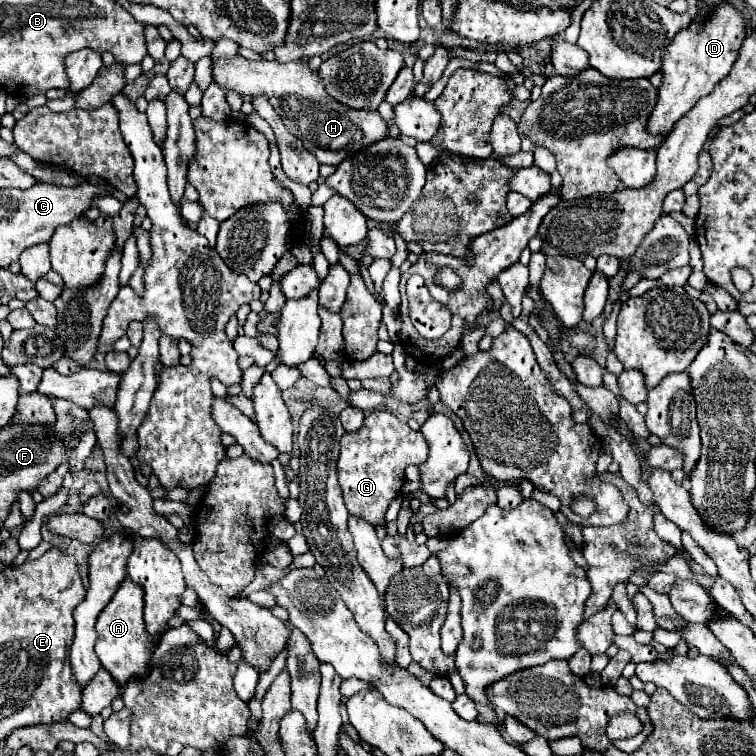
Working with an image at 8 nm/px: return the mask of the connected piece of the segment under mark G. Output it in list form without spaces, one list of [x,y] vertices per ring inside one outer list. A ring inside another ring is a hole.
[[[375,410],[365,416],[361,430],[343,434],[341,454],[337,460],[337,478],[349,514],[369,522],[371,526],[383,526],[387,506],[395,496],[399,496],[405,482],[405,468],[409,464],[425,462],[427,452],[423,434],[411,430],[391,412]]]

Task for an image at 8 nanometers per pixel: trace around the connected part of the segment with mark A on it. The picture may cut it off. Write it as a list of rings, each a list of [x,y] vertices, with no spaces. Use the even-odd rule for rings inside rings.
[[[125,578],[121,582],[111,602],[101,610],[95,622],[95,632],[95,654],[101,666],[113,676],[115,682],[119,682],[119,686],[125,686],[129,678],[145,678],[145,674],[149,674],[149,662],[155,642],[147,634],[143,620],[143,590],[135,582],[131,582],[131,578]]]

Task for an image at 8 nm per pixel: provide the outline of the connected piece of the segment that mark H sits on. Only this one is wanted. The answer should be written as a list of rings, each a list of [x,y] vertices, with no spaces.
[[[235,56],[211,62],[211,72],[213,82],[223,90],[233,90],[241,96],[267,96],[289,132],[301,138],[303,146],[313,152],[321,164],[337,166],[341,160],[353,156],[361,146],[369,146],[387,136],[387,124],[379,112],[351,110],[329,98],[319,74],[309,70],[307,62],[279,64]]]

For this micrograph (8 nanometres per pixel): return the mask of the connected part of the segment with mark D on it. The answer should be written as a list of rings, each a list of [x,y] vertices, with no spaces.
[[[723,2],[707,20],[701,24],[689,24],[687,30],[681,30],[669,50],[665,52],[665,62],[661,64],[661,86],[657,88],[657,106],[653,108],[653,114],[649,114],[647,132],[653,136],[663,136],[673,130],[675,122],[685,116],[699,98],[707,96],[715,84],[729,74],[731,66],[735,64],[739,56],[739,48],[745,40],[745,22],[743,16]]]

